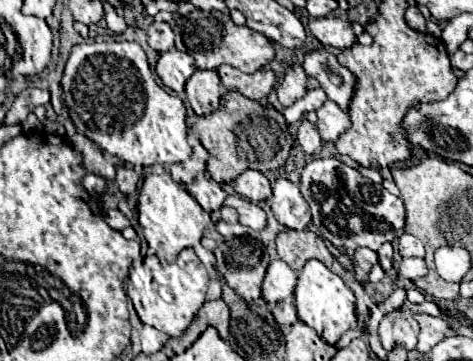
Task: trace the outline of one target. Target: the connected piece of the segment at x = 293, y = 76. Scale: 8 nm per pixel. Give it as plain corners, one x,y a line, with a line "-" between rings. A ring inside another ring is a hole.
290,63
286,73
282,75
278,87
276,87
278,99
284,107
290,107
294,101
298,101
300,97
304,97
306,93
306,73
302,69
302,65

